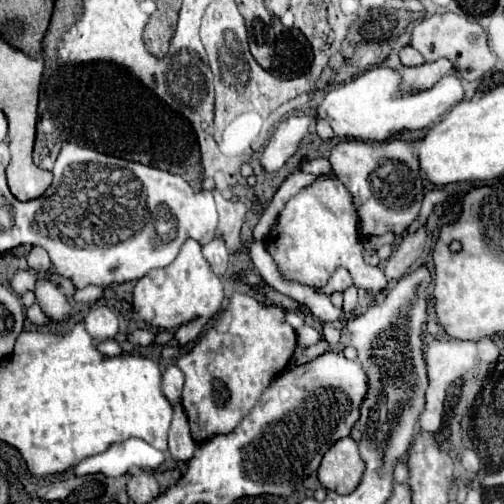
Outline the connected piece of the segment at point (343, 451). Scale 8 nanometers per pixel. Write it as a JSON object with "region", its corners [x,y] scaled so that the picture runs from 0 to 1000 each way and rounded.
{"region":[[[698,867],[671,871],[643,903],[631,927],[639,966],[679,982],[698,978],[722,938],[722,915],[710,903],[710,883]]]}

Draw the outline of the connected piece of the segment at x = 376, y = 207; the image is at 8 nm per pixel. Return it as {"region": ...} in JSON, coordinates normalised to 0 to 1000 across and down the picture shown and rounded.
{"region":[[[675,280],[651,312],[663,347],[687,367],[710,407],[710,462],[718,474],[762,466],[770,458],[798,462],[829,431],[841,371],[833,351],[821,284],[806,280]]]}

